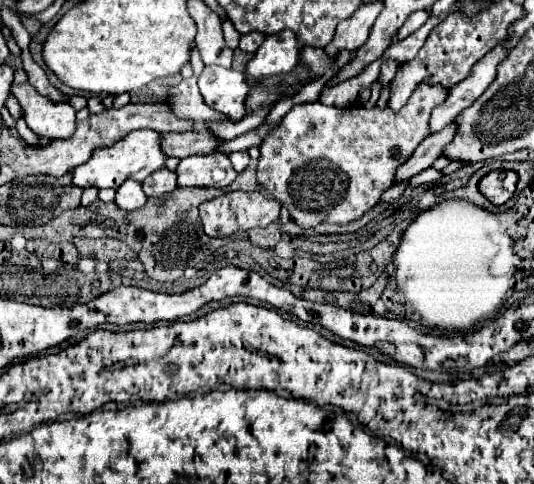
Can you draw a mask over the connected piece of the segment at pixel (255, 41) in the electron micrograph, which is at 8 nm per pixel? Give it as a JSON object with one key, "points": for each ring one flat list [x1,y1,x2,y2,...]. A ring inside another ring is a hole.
{"points":[[260,31,246,33,246,35,242,35,242,39,240,39,240,49,254,53,254,51,262,45,262,41,264,41,264,39,266,39,266,35,262,35]]}

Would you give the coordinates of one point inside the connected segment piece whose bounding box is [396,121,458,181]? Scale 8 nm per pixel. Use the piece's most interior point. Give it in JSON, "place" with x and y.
{"place":[431,149]}

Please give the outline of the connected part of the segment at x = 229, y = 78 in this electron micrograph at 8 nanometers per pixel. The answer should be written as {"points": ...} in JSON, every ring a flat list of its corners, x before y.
{"points":[[204,67,198,79,200,93,208,107,240,119,244,115,244,95,248,95,246,79,240,71,224,67]]}

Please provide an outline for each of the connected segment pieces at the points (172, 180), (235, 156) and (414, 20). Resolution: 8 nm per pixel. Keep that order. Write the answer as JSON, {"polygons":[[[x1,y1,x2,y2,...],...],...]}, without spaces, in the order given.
{"polygons":[[[164,167,164,171,156,171,156,175,150,175,148,179,144,179,142,187,144,187,144,193,148,197,160,197,164,193,170,193,170,191,174,191,178,187,176,173,168,171]],[[236,151,236,153,230,153,230,161,232,161,234,169,238,173,242,173,248,167,248,163,250,163,250,155,244,153,244,151]],[[414,11,408,19,406,19,406,23,402,25,402,29,399,29,397,33,398,41,401,41,408,37,410,34,414,33,414,31,418,31,426,21,428,21,428,11]]]}

